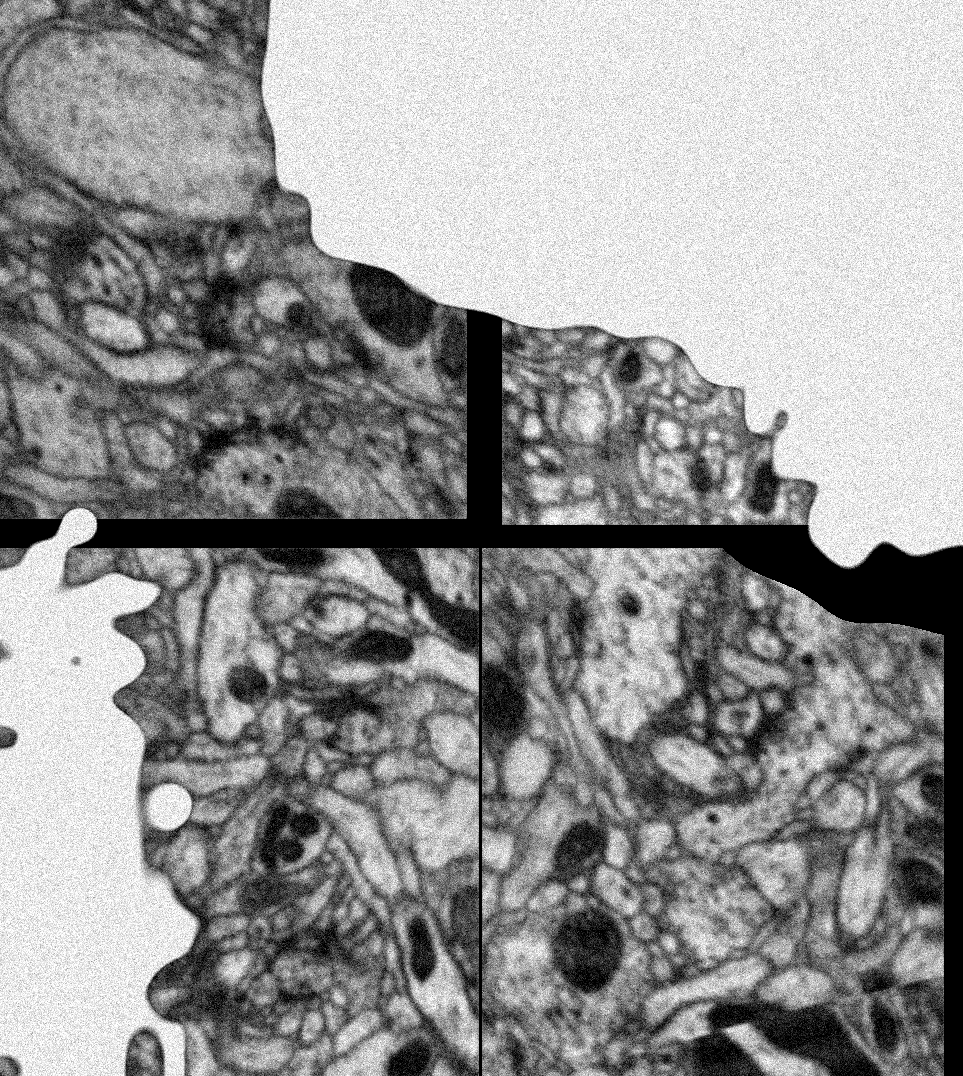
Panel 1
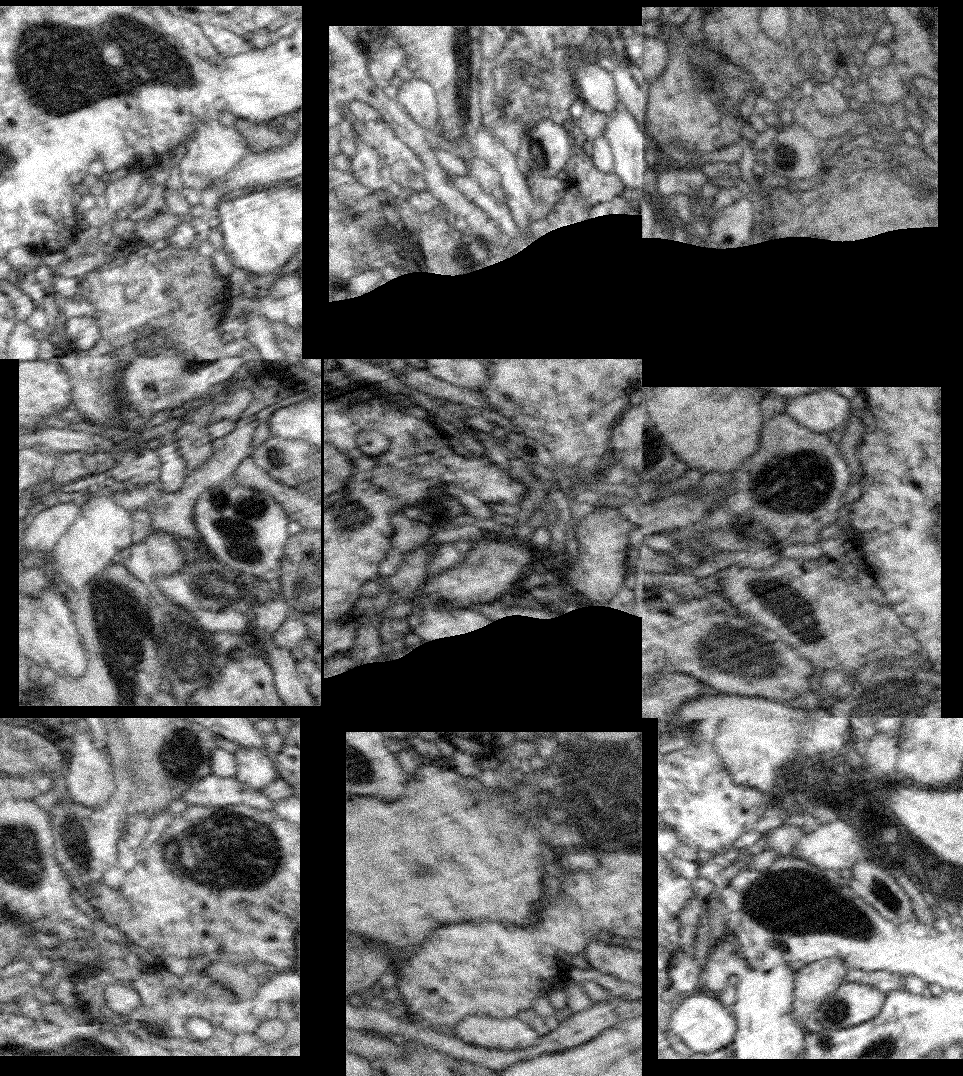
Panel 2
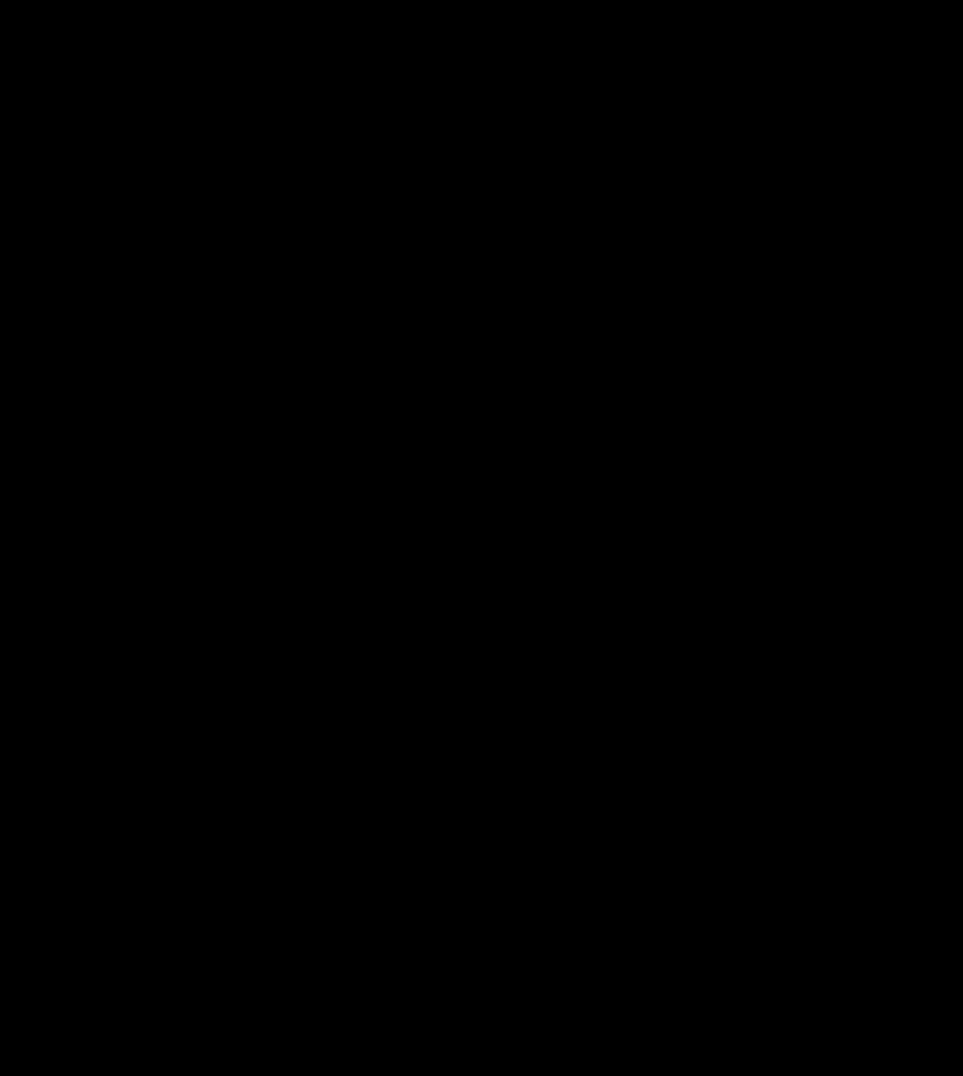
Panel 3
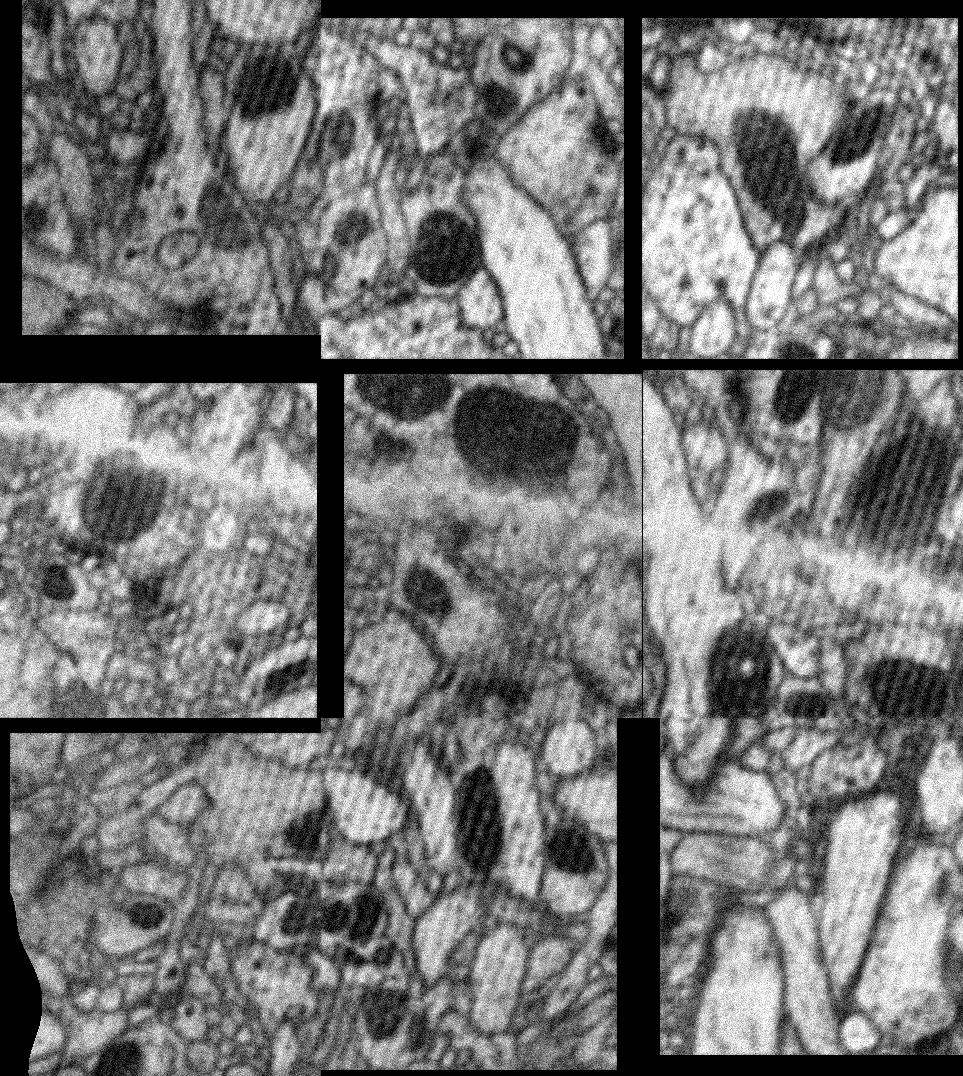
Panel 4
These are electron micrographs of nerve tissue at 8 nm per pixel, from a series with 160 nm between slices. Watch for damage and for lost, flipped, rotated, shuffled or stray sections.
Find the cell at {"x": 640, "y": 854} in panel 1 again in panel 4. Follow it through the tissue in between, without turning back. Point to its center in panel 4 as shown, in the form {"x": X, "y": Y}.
{"x": 804, "y": 711}

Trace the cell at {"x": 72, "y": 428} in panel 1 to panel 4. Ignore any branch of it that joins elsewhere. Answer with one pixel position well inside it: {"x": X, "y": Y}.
{"x": 560, "y": 152}

